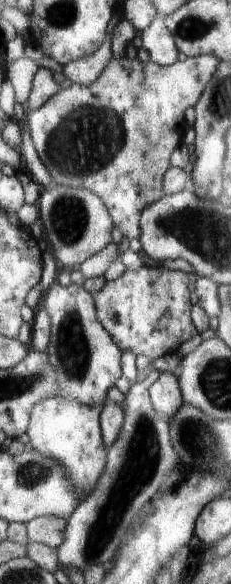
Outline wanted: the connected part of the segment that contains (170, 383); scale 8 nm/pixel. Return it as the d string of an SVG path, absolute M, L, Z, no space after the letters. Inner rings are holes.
M161 368L158 378L150 386L148 392L152 408L157 415L161 412L171 417L184 405L177 374L172 374L172 372L164 371Z

